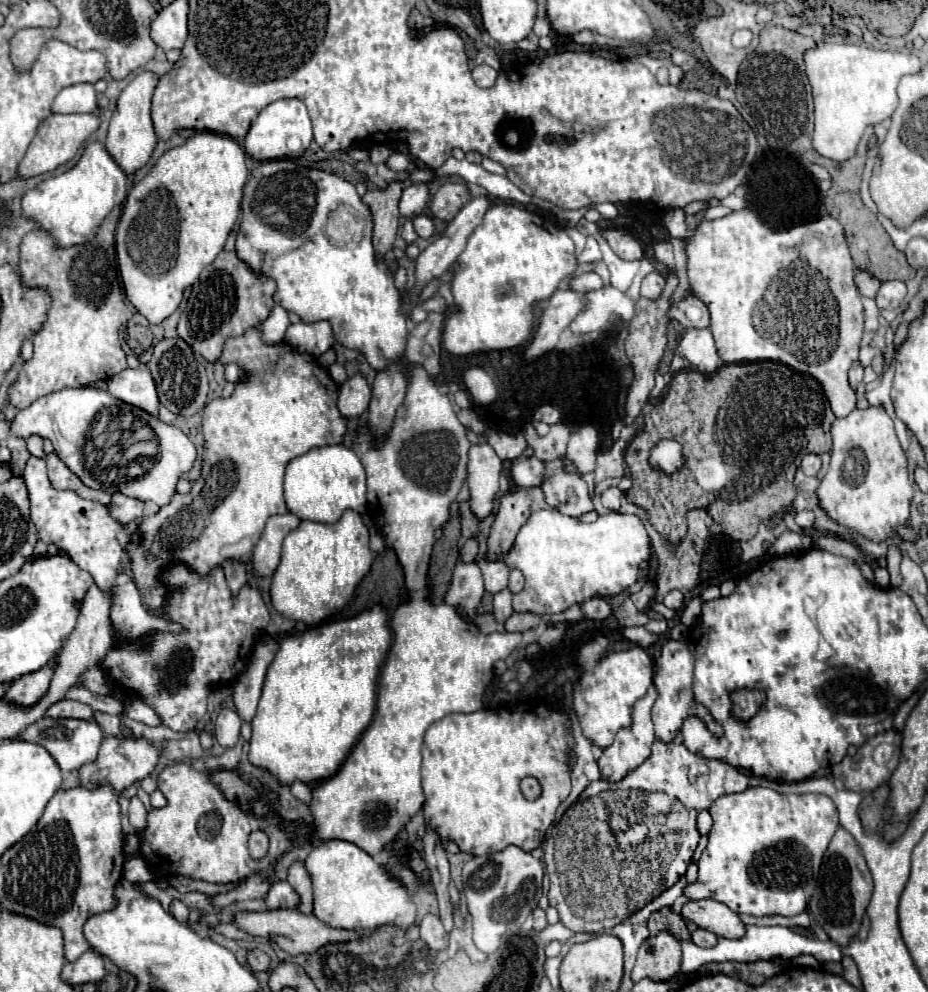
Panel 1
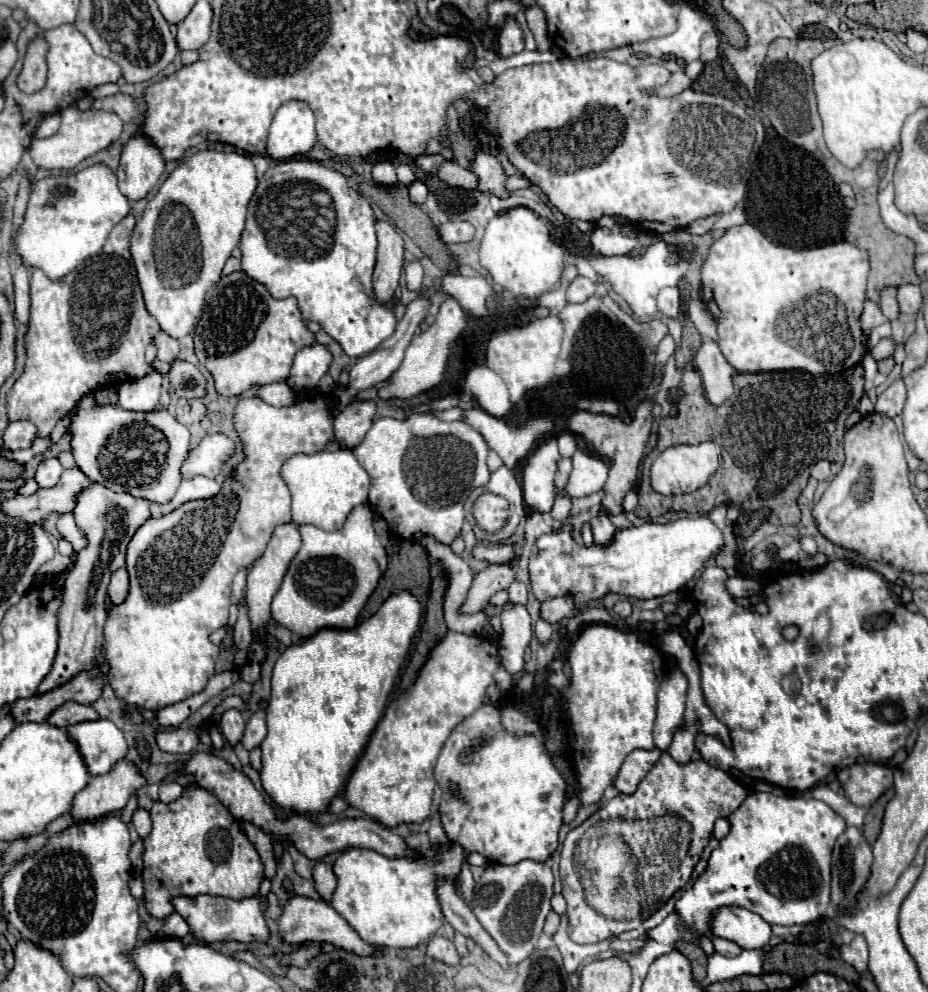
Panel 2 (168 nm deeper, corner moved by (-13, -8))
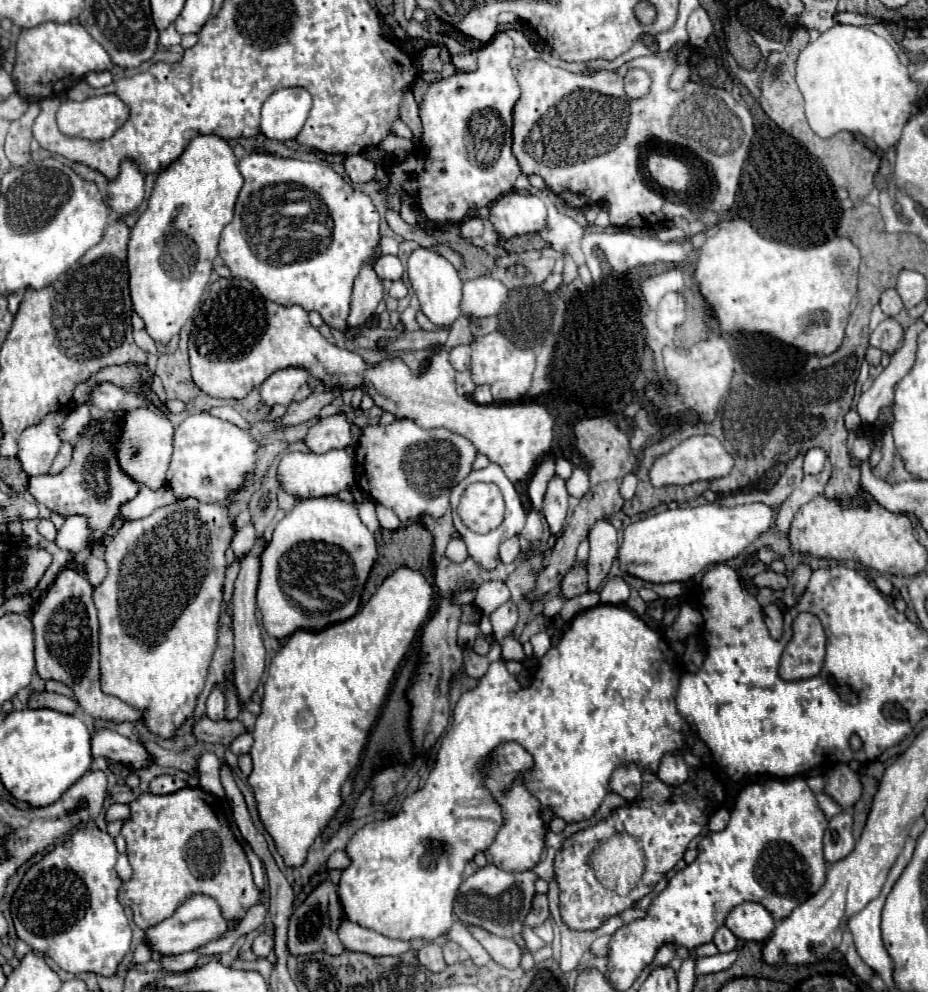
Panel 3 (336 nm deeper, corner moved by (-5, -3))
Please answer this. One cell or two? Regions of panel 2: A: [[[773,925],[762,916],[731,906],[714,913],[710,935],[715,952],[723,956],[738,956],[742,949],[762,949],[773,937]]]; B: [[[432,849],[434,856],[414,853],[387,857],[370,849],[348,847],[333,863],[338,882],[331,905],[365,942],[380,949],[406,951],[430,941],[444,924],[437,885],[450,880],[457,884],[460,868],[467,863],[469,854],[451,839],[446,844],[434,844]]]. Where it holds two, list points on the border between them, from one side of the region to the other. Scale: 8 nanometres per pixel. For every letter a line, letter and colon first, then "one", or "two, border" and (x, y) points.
A: two, border (712, 936), (731, 939), (742, 948)
B: one

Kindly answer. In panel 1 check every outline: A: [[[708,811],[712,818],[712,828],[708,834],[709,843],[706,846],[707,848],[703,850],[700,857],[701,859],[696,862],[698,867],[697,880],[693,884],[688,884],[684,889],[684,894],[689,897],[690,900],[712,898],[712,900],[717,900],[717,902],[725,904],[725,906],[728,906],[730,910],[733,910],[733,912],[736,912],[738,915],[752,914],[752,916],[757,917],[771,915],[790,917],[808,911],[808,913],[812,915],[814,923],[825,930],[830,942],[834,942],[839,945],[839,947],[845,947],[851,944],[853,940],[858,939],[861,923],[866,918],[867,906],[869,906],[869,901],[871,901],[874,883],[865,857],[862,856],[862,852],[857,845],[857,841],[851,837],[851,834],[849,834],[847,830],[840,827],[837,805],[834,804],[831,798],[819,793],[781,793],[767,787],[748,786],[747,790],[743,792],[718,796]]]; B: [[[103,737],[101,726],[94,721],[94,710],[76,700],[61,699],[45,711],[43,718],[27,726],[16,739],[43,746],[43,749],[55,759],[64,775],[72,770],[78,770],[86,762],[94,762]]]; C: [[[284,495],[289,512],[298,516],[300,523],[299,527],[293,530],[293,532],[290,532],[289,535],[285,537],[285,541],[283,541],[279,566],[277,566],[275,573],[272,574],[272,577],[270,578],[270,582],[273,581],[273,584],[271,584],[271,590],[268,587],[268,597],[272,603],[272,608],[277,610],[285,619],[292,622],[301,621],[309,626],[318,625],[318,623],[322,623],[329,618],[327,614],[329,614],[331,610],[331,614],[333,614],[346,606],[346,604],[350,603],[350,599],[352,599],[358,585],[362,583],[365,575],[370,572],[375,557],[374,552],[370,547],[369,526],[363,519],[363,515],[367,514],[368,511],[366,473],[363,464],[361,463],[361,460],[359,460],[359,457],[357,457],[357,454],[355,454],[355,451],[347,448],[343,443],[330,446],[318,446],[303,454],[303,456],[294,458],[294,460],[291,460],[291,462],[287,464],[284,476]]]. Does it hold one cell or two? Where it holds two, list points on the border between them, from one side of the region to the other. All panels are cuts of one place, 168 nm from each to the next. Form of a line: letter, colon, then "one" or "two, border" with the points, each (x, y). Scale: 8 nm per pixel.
A: two, border (840, 827), (830, 839), (822, 856), (816, 888), (807, 902), (808, 910)
B: two, border (45, 715), (69, 717), (93, 720)
C: two, border (362, 515), (358, 511), (348, 509), (335, 522), (324, 523), (306, 519), (300, 521)

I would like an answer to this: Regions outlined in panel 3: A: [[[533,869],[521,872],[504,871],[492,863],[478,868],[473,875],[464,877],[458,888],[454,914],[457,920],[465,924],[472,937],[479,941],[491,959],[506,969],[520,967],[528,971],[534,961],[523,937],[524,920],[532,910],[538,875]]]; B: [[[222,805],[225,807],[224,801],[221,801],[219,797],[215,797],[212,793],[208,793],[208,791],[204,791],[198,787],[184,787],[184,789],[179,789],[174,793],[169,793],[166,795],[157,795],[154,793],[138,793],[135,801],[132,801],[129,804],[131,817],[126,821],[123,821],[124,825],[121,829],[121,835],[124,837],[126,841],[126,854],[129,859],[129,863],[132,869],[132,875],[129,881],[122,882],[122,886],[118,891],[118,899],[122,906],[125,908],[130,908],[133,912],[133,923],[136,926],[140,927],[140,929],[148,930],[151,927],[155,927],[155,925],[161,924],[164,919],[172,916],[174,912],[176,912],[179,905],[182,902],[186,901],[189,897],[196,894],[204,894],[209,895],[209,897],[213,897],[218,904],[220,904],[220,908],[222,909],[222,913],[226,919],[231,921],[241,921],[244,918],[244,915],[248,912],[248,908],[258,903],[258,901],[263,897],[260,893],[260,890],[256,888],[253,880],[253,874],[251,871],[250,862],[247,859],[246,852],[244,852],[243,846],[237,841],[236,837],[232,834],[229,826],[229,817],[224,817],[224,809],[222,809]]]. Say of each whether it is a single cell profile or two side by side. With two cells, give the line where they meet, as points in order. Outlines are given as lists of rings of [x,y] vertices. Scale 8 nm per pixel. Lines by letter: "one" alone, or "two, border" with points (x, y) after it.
A: two, border (465, 924), (475, 924), (493, 934), (513, 940), (521, 951), (520, 962)
B: one

